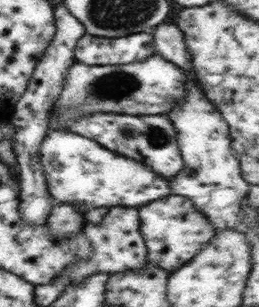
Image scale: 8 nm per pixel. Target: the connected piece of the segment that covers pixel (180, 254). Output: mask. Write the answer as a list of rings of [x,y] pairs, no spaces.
[[[168,195],[166,199],[158,199],[139,207],[139,232],[144,238],[147,247],[147,259],[152,265],[161,267],[166,271],[177,270],[188,263],[215,235],[216,231],[211,226],[207,217],[197,210],[191,199],[184,199],[180,195]]]

